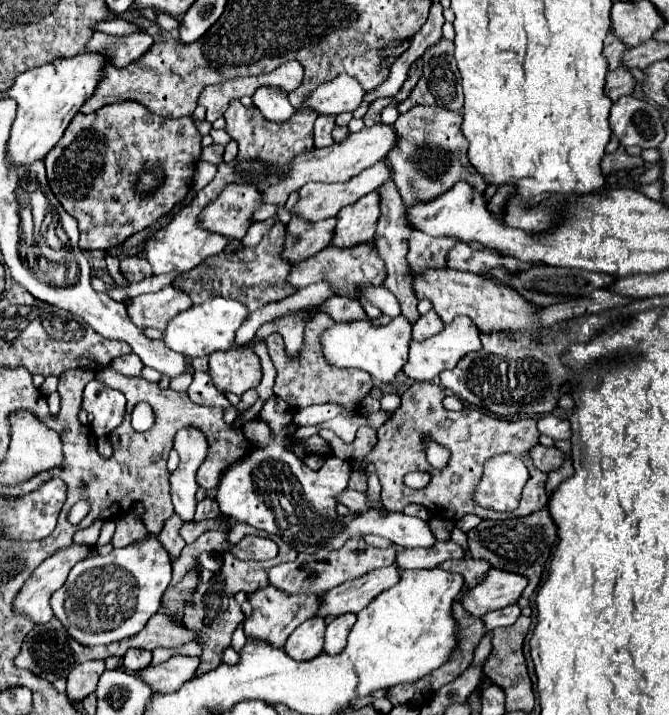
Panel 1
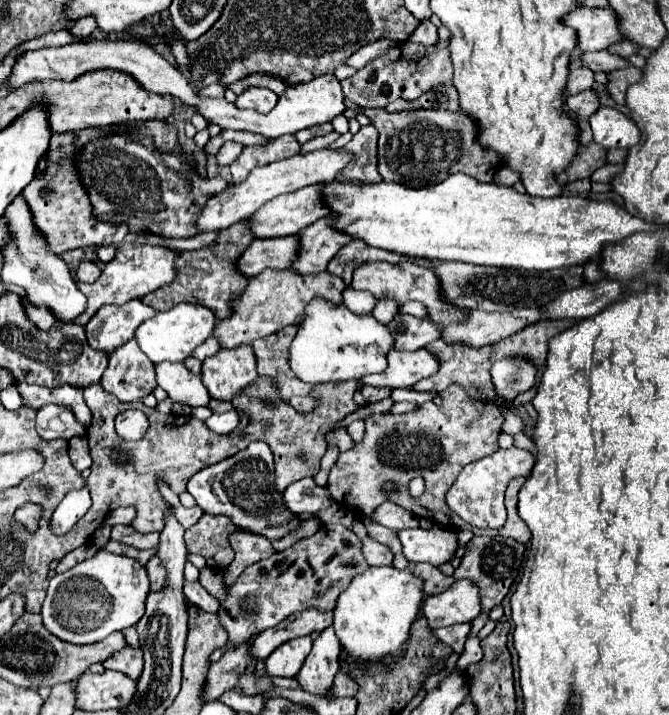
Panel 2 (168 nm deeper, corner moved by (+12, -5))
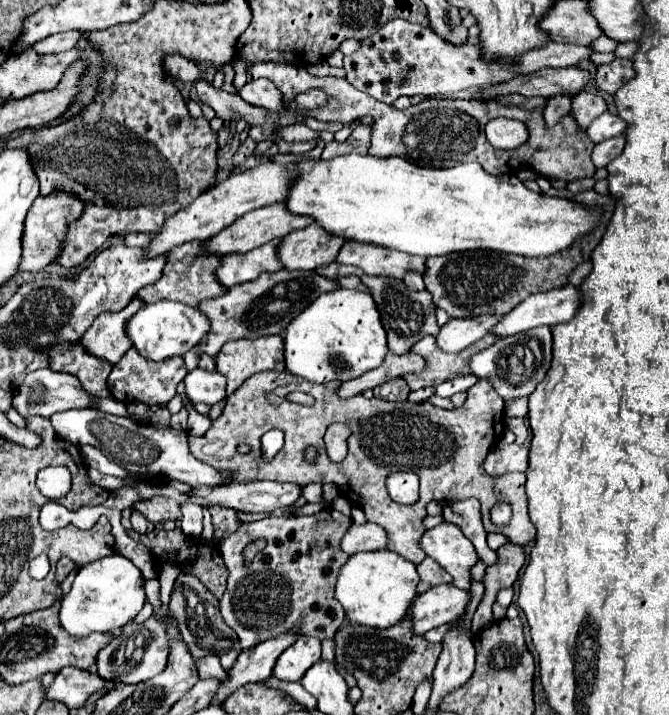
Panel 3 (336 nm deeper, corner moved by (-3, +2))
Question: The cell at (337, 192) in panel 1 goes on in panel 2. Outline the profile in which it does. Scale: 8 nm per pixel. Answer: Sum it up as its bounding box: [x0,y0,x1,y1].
[247,186,329,238]

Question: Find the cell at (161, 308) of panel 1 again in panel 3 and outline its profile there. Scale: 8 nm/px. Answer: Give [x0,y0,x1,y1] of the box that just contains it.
[82,297,146,363]

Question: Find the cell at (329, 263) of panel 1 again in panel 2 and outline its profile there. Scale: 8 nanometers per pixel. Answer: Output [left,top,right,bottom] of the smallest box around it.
[213,270,345,348]

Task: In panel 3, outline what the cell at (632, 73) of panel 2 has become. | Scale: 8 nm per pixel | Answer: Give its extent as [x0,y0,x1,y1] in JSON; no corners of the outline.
[596,59,634,95]

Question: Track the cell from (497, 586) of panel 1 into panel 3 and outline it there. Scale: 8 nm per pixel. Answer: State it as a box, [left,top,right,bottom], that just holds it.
[410,583,470,635]

